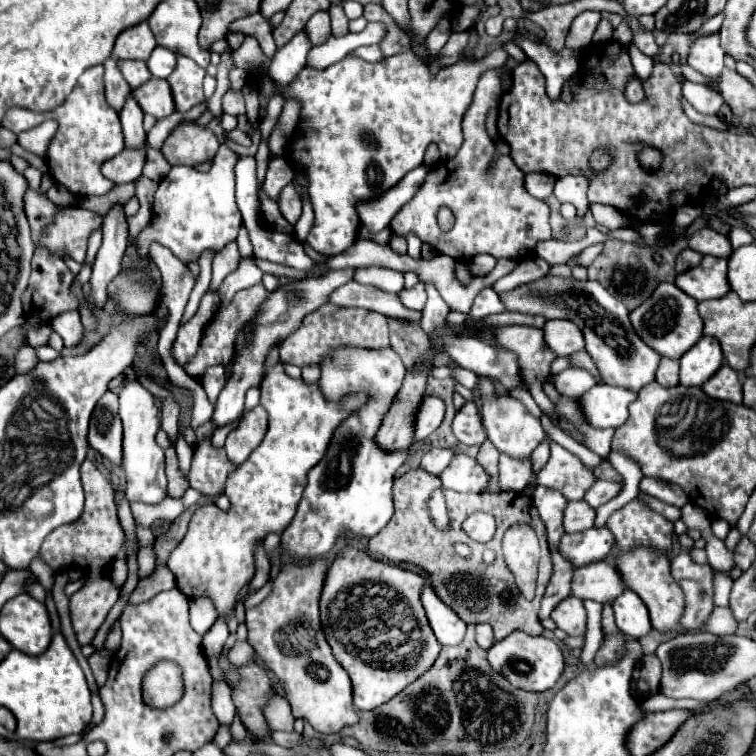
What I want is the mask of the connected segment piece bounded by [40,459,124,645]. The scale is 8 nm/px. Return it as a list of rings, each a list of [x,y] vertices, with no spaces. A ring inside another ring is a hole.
[[[88,459],[82,463],[80,475],[82,475],[82,485],[86,493],[86,507],[82,515],[74,523],[66,523],[54,529],[54,533],[50,533],[46,541],[42,543],[40,551],[44,555],[44,561],[52,569],[58,571],[58,569],[68,569],[68,567],[78,567],[80,571],[88,575],[88,583],[69,597],[70,619],[76,639],[80,645],[88,645],[118,599],[118,589],[110,583],[108,569],[116,551],[120,549],[124,541],[124,531],[116,515],[114,487],[108,481],[108,477]]]

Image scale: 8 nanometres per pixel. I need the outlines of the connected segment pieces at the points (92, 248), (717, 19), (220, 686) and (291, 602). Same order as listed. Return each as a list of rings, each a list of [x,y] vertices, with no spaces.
[[[96,229],[96,231],[88,237],[88,255],[86,255],[86,263],[92,263],[92,261],[94,261],[100,243],[102,243],[102,231]]]
[[[718,13],[718,15],[714,15],[714,17],[710,17],[706,23],[704,23],[704,27],[702,27],[702,31],[700,31],[700,35],[706,35],[706,33],[718,33],[718,29],[720,29],[720,25],[722,25],[722,21],[724,21],[724,17],[722,17],[722,13]]]
[[[214,683],[214,691],[212,691],[212,709],[218,717],[218,721],[222,725],[230,725],[234,719],[234,703],[230,697],[230,689],[226,687],[226,683]]]
[[[324,557],[312,563],[292,561],[282,565],[268,597],[258,607],[246,611],[248,641],[258,661],[284,685],[294,717],[310,721],[318,733],[338,733],[358,723],[360,717],[352,703],[352,681],[334,659],[320,625],[318,597],[324,589],[328,565]]]

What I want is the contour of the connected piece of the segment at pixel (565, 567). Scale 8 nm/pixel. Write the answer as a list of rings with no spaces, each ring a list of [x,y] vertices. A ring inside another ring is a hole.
[[[552,551],[552,561],[554,561],[554,575],[552,575],[548,589],[546,589],[546,595],[542,599],[540,619],[550,617],[552,609],[570,595],[570,583],[572,583],[574,567],[570,565],[570,561],[562,553],[556,553],[556,551]]]

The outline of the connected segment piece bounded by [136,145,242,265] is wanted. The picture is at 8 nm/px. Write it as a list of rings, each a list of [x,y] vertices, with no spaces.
[[[220,145],[214,165],[208,173],[198,173],[192,167],[172,167],[170,173],[160,181],[156,191],[154,209],[150,223],[136,237],[138,259],[150,261],[150,243],[168,247],[184,265],[198,261],[202,251],[218,253],[228,243],[236,241],[242,225],[242,215],[234,199],[234,163],[238,155]]]

